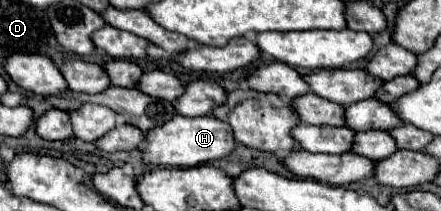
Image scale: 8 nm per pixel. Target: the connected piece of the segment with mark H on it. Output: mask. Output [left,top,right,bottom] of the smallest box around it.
[145,114,237,168]

